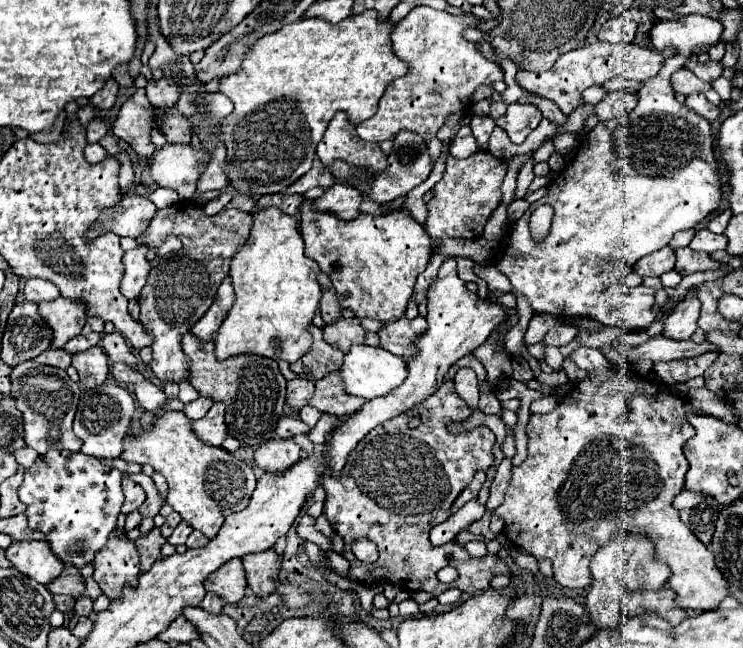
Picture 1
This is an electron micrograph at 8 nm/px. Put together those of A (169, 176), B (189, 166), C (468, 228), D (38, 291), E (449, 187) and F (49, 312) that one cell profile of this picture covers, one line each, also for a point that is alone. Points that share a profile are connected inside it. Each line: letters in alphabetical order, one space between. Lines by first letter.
A B
C E
D
F

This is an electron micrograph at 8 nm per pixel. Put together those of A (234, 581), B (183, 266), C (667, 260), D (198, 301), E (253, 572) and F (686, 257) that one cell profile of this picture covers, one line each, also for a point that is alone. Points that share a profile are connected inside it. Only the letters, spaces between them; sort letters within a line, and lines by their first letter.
A
B D
C
E
F

